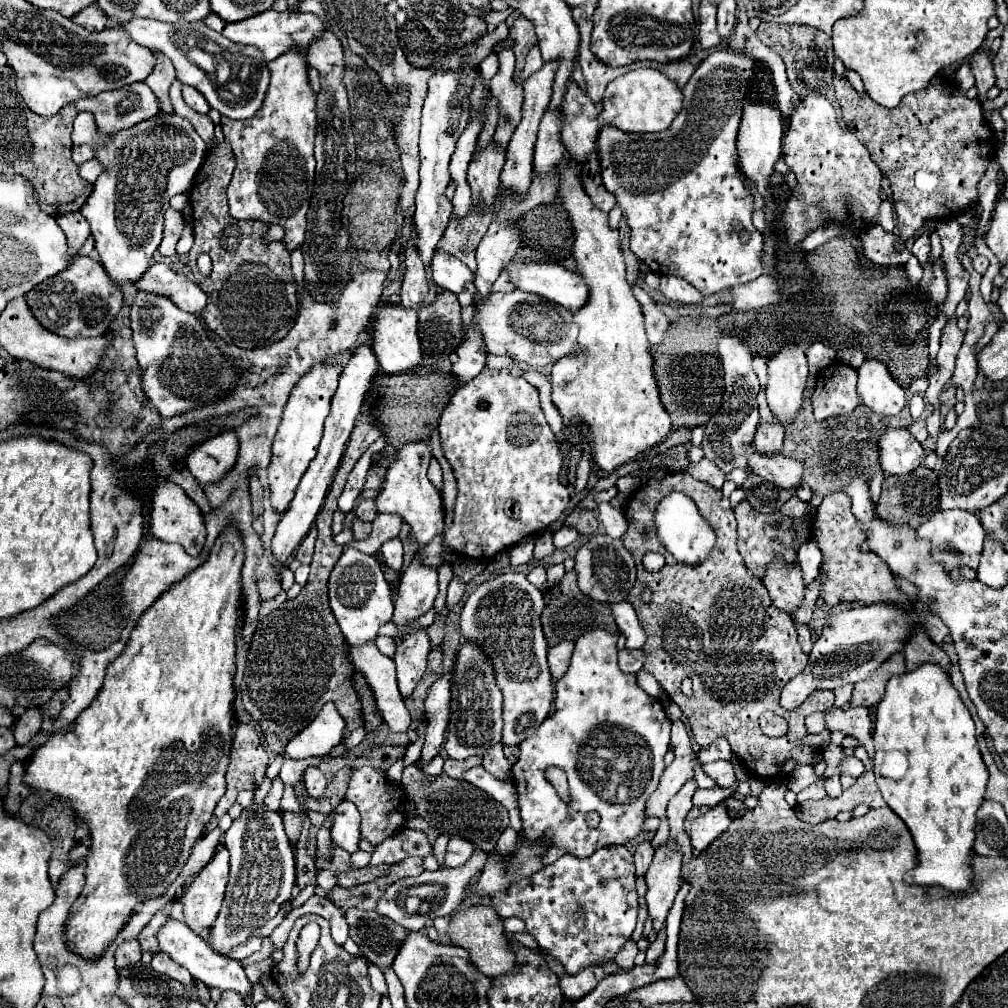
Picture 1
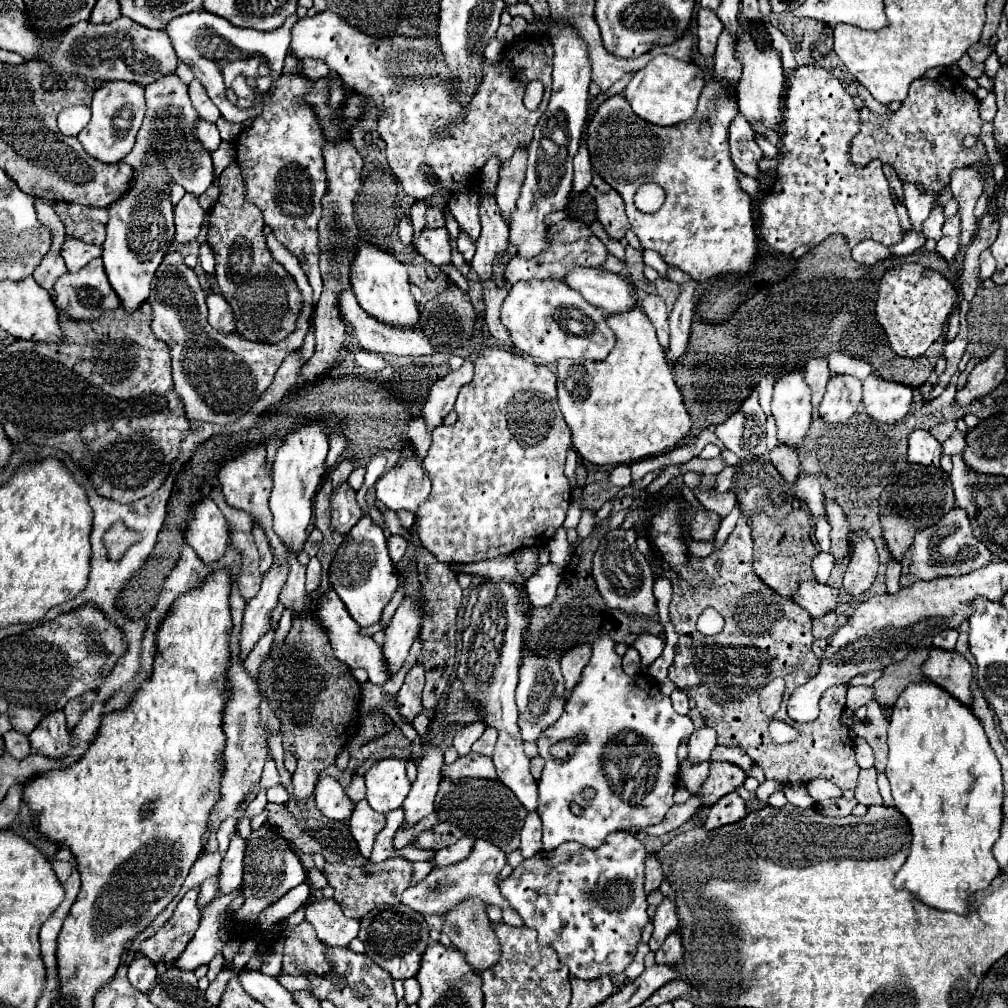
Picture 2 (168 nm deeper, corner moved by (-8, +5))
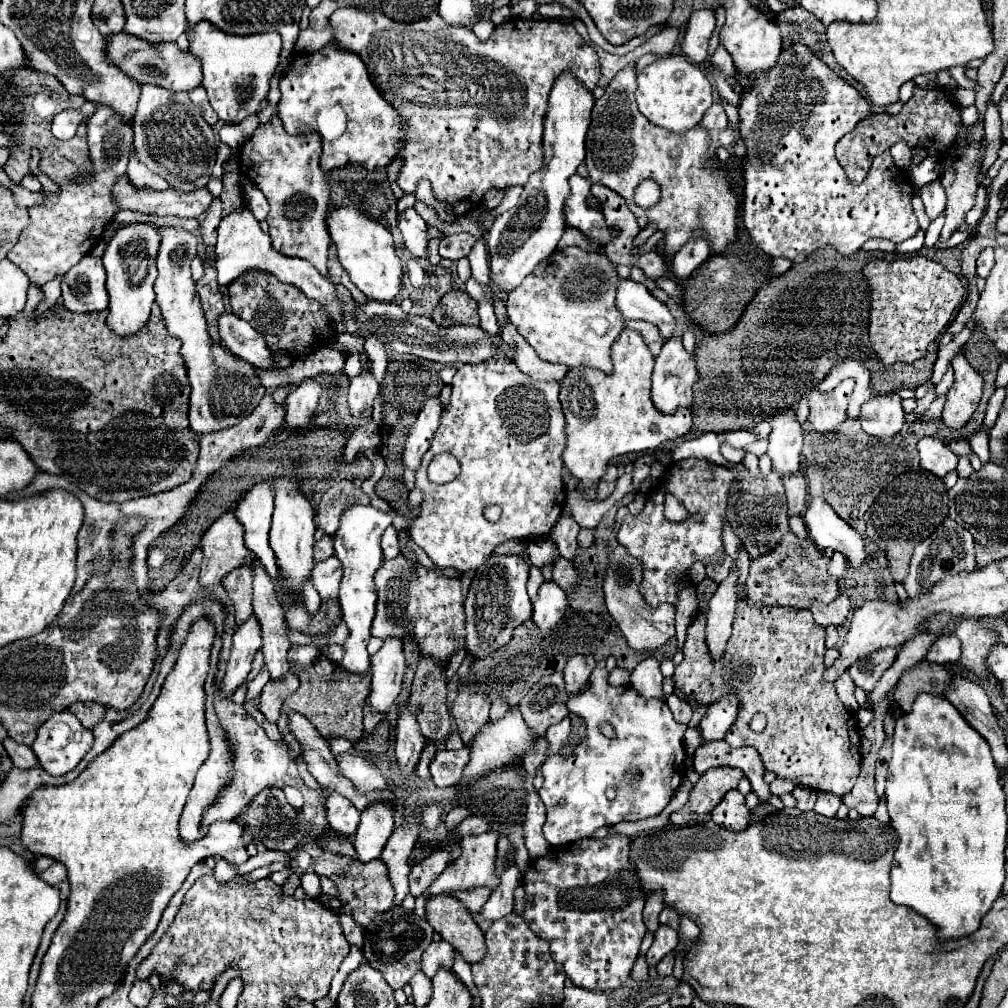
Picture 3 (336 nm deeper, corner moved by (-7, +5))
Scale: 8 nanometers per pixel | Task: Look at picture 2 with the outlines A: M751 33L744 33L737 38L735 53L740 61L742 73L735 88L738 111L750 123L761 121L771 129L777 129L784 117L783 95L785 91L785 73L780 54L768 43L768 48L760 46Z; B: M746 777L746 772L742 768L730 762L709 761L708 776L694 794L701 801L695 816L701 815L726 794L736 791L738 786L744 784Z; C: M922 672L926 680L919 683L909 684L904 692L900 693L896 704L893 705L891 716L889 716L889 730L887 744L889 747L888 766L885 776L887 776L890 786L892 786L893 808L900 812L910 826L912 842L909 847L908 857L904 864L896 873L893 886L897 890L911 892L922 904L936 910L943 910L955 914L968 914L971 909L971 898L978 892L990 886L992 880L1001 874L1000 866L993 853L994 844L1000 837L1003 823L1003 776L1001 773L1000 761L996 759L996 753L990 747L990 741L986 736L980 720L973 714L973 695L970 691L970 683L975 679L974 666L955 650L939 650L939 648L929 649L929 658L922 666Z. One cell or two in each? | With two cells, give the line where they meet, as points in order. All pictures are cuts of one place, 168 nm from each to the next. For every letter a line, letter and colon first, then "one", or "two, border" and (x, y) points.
A: one
B: one
C: two, border (926, 679), (930, 679), (972, 709)

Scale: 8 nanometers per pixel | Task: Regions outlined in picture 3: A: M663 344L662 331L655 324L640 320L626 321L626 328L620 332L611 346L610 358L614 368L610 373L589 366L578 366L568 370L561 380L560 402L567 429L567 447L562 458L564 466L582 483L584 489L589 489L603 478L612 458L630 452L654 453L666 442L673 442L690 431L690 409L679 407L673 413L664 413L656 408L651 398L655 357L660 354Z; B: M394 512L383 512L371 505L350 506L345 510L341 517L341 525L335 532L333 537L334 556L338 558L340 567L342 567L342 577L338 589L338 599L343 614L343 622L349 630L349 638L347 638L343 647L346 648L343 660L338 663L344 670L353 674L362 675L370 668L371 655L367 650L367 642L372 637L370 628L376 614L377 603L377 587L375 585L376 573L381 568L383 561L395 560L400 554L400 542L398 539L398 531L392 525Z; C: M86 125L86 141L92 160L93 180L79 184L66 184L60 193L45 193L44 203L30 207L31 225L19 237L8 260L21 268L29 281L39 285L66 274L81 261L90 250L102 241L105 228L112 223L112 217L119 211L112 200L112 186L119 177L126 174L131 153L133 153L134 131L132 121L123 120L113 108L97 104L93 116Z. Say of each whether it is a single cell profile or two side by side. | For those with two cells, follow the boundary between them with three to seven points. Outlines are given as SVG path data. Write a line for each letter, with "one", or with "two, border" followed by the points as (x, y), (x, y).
A: two, border (626, 327), (631, 327), (639, 332), (654, 357)
B: two, border (391, 525), (380, 537), (380, 547), (384, 560)
C: one

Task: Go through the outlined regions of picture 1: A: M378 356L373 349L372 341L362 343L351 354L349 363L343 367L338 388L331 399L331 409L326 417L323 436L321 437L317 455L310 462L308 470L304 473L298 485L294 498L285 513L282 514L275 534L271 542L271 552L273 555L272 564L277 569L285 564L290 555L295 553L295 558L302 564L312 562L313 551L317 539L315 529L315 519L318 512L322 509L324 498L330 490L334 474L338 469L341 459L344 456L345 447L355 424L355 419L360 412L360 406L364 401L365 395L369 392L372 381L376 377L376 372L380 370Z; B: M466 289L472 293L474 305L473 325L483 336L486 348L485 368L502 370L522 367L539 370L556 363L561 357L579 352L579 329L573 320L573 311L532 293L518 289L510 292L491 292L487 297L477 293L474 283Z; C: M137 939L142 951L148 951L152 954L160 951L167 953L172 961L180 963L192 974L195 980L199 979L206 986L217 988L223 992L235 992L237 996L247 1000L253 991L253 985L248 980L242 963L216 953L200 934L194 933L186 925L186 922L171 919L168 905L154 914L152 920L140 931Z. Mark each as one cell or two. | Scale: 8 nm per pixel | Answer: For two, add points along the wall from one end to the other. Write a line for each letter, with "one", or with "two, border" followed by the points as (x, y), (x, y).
A: two, border (314, 526), (305, 534), (296, 547), (295, 552)
B: two, border (487, 354), (506, 355), (518, 366)
C: two, border (169, 918), (159, 927), (155, 935), (161, 950)

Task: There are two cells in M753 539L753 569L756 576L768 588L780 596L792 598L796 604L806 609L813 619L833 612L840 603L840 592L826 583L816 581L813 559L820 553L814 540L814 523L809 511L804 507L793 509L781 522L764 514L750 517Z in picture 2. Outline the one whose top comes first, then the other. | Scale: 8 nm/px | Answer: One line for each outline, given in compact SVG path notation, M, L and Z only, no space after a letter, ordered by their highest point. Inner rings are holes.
M804 507L793 509L781 522L764 514L750 517L753 539L753 569L756 576L768 588L780 596L790 598L801 582L816 580L813 559L820 553L814 540L814 523L809 511Z
M816 580L801 582L791 596L792 600L806 609L813 619L833 612L840 603L840 592Z

